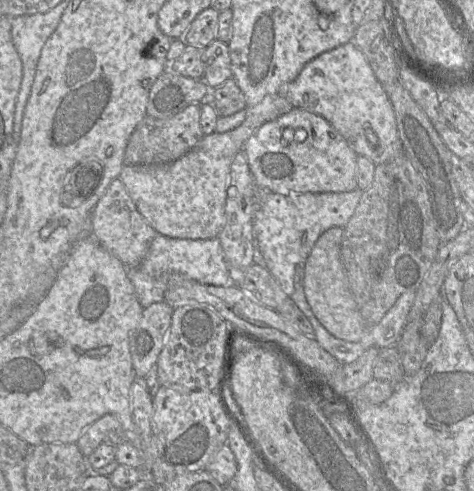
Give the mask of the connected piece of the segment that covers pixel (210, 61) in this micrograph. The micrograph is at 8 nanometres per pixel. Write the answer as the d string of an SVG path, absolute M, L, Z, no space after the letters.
M220 40L212 41L204 51L204 82L211 90L221 86L232 76L228 44Z

